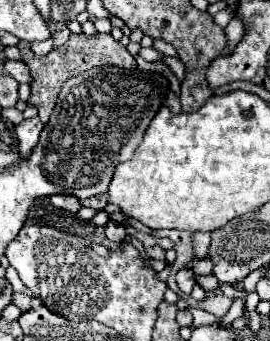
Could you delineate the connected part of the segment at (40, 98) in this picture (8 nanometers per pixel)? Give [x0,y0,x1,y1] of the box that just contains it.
[18,33,136,123]

